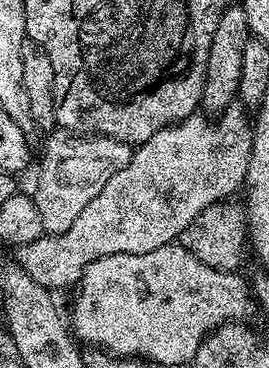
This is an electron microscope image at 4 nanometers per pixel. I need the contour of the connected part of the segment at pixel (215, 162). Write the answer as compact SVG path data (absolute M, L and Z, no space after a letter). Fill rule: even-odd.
M232 104L223 109L222 114L211 117L196 112L175 122L172 126L161 128L161 132L149 136L149 140L138 143L131 151L131 162L125 164L85 204L85 209L73 225L64 234L47 234L33 240L33 244L18 247L17 260L29 276L46 290L59 292L62 286L74 287L79 278L93 264L93 260L101 260L101 256L114 254L144 254L153 252L162 246L172 245L209 208L214 202L221 202L240 193L247 180L249 156L251 155L251 136L253 122L242 105Z

